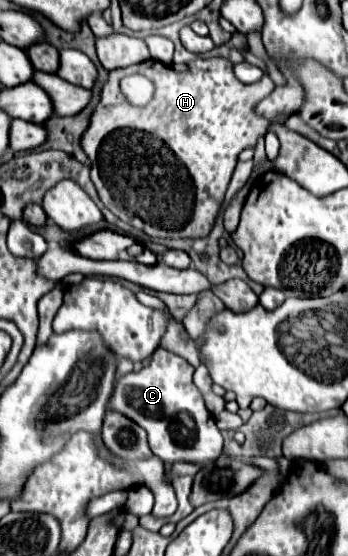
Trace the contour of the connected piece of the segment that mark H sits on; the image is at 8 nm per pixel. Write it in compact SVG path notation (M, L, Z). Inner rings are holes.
M149 59L123 69L113 69L103 87L101 101L91 117L91 125L83 137L83 149L91 159L91 181L101 201L125 223L145 231L151 237L203 237L213 227L225 189L237 165L237 157L245 147L255 147L257 139L267 131L269 121L257 115L257 105L271 95L275 83L265 73L257 83L245 85L233 77L233 65L225 59L195 59L193 69L177 73L161 61ZM127 75L145 75L155 85L153 99L143 105L127 105L119 81Z

